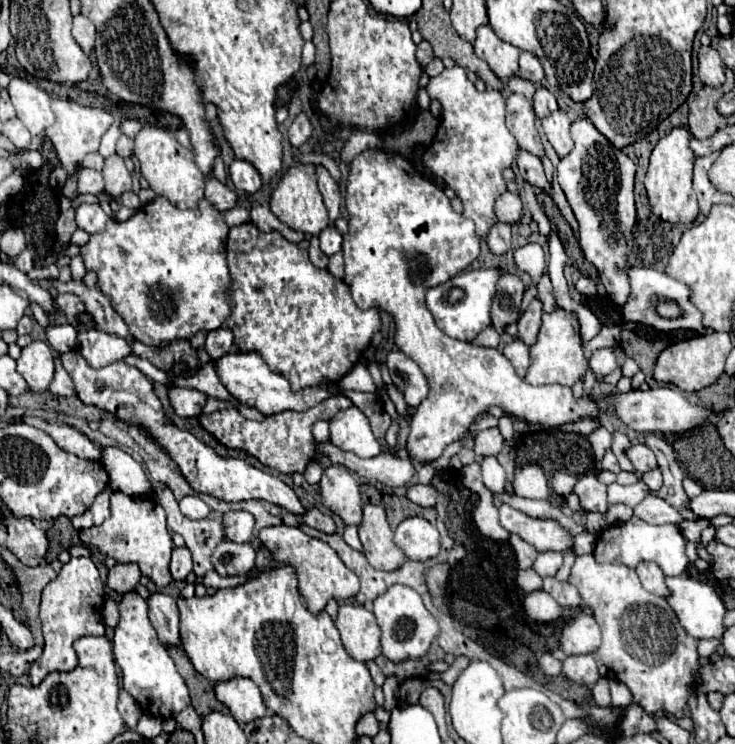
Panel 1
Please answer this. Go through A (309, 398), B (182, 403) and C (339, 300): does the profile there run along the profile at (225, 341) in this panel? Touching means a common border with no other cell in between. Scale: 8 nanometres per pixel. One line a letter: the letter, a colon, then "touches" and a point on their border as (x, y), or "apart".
A: touches (222, 355)
B: apart
C: touches (232, 334)

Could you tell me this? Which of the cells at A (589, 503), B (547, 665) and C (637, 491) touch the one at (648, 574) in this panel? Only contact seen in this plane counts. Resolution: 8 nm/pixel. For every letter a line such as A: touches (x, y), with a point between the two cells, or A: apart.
A: apart
B: apart
C: apart

